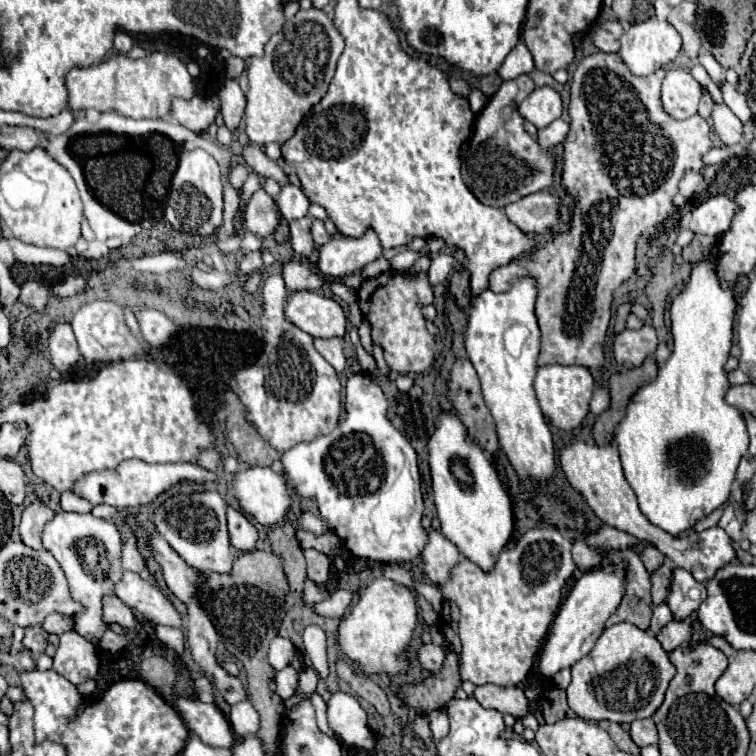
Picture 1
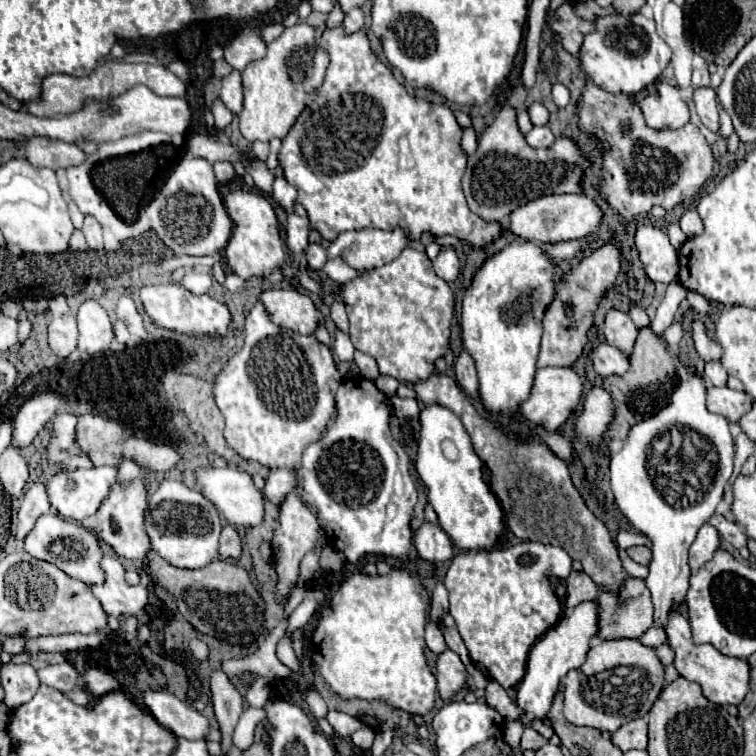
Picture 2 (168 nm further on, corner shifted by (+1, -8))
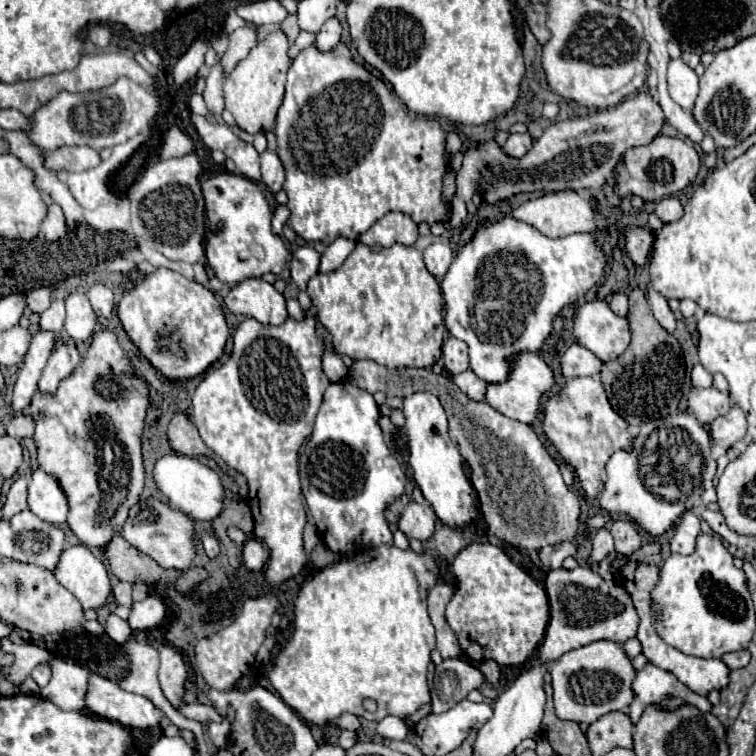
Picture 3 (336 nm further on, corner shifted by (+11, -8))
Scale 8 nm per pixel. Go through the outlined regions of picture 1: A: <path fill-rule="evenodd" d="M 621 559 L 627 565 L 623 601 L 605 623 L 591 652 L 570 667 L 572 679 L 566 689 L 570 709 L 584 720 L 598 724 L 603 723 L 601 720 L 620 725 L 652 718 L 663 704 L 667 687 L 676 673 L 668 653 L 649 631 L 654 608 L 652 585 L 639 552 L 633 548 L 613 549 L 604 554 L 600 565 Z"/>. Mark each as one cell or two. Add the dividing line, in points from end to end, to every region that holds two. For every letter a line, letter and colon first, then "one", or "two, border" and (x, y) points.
A: two, border (605, 627), (617, 622), (630, 622), (648, 631)

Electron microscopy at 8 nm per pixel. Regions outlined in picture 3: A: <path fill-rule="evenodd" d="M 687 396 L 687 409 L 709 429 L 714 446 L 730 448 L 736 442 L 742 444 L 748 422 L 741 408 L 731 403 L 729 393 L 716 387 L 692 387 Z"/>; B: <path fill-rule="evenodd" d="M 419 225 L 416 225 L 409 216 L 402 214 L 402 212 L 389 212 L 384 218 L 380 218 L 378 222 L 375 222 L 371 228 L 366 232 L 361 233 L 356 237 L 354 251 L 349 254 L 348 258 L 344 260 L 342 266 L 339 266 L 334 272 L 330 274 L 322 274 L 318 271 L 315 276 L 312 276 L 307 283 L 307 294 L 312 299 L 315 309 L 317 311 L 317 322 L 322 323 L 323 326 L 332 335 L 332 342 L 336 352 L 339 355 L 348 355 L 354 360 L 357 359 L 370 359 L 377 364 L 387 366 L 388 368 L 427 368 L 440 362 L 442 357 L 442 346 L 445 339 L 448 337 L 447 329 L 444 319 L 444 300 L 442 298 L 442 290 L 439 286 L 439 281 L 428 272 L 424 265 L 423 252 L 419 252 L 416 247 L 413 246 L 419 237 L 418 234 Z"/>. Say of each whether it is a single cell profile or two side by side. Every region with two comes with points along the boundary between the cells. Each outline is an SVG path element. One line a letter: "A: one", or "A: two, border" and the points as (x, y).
A: two, border (733, 405), (725, 413), (719, 415), (708, 427)
B: two, border (356, 243), (360, 241), (373, 250), (388, 247), (394, 243), (412, 245)

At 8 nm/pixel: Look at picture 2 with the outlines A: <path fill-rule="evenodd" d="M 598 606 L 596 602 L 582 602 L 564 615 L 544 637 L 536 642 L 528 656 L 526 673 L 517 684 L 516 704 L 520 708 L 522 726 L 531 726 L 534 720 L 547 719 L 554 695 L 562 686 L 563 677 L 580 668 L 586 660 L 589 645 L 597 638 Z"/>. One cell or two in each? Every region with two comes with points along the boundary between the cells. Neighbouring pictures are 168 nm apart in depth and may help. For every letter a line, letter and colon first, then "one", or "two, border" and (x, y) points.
A: one

